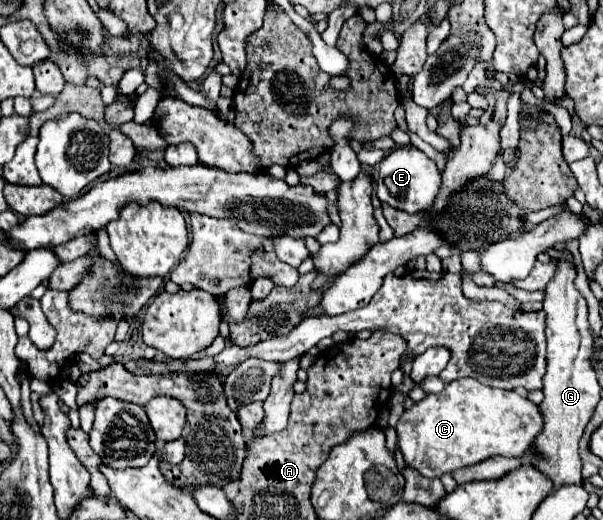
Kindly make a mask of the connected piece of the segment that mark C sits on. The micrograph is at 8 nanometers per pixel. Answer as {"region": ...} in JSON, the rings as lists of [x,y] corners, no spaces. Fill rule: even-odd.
{"region":[[[466,377],[448,383],[442,393],[426,395],[424,401],[406,409],[396,425],[396,433],[406,465],[414,467],[424,477],[454,473],[458,483],[500,479],[522,467],[522,459],[508,457],[524,457],[532,447],[536,433],[540,433],[540,409],[514,391],[492,389]]]}

